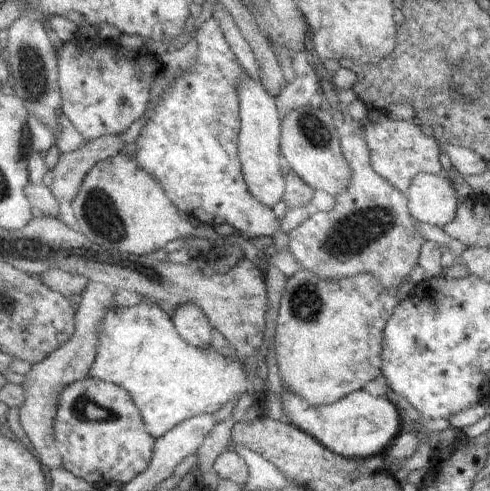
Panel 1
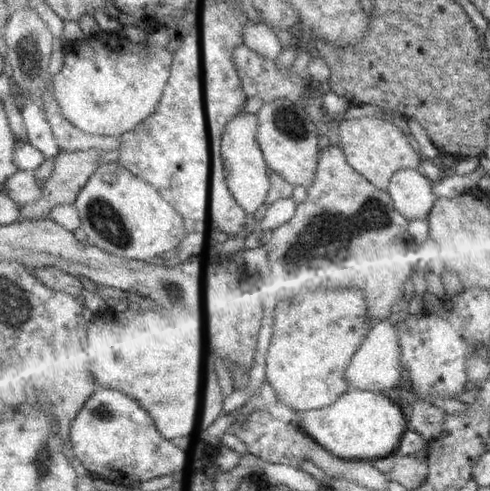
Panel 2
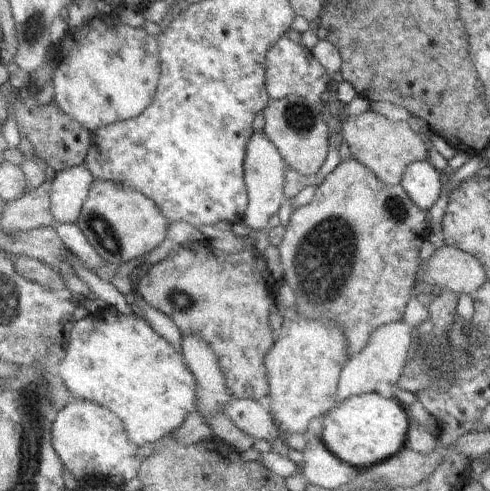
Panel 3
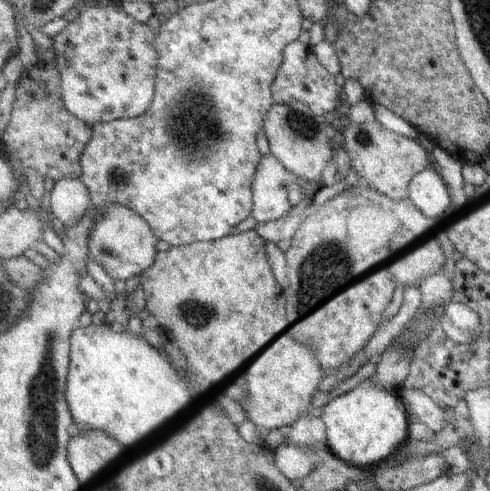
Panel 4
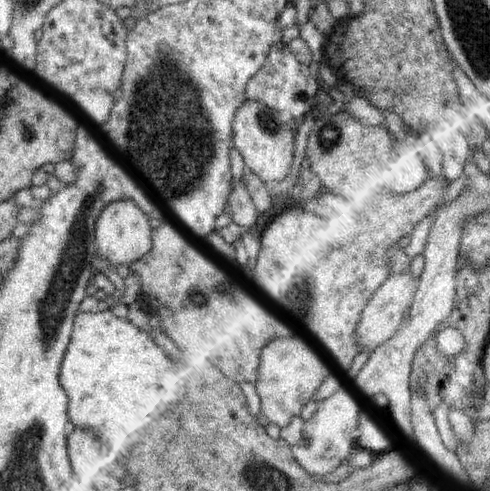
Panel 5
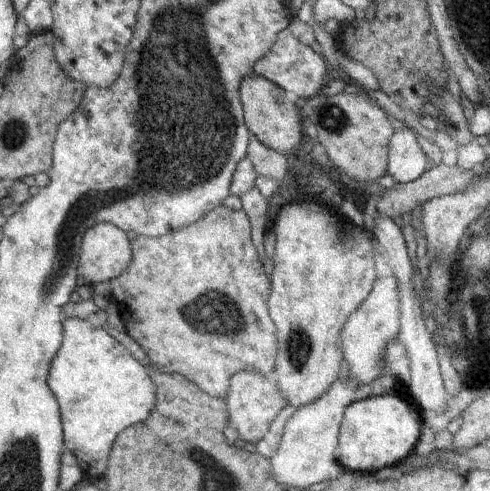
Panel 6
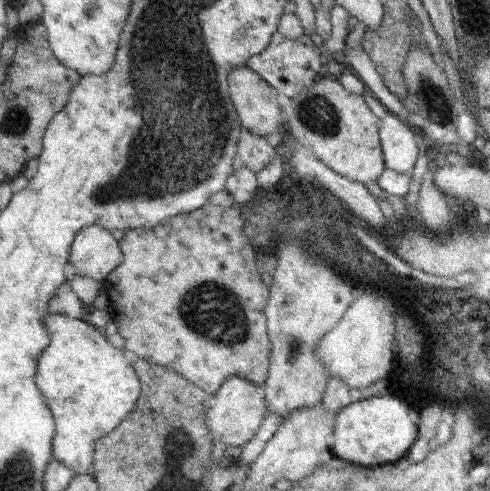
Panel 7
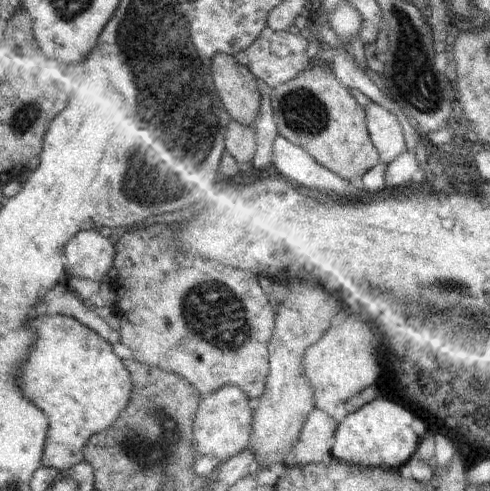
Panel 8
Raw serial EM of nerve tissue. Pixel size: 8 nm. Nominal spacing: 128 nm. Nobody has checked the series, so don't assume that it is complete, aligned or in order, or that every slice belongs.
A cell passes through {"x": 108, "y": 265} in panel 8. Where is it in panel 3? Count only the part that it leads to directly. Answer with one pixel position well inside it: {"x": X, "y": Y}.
{"x": 122, "y": 224}

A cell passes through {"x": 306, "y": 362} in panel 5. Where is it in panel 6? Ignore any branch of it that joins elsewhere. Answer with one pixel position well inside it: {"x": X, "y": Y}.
{"x": 254, "y": 402}

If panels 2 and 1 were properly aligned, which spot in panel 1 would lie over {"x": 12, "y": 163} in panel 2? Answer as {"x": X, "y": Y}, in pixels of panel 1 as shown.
{"x": 13, "y": 161}

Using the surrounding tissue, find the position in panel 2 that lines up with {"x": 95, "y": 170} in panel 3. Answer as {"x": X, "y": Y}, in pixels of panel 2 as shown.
{"x": 96, "y": 172}

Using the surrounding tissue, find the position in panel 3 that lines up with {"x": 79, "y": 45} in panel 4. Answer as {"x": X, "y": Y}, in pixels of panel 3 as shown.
{"x": 77, "y": 42}

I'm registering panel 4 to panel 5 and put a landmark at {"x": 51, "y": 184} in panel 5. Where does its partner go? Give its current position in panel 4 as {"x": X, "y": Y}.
{"x": 46, "y": 207}

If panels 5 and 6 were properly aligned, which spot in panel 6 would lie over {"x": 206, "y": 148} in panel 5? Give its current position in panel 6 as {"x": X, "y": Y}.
{"x": 223, "y": 130}

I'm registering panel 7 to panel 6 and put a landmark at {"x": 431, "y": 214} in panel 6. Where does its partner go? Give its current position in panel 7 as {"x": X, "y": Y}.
{"x": 431, "y": 214}

